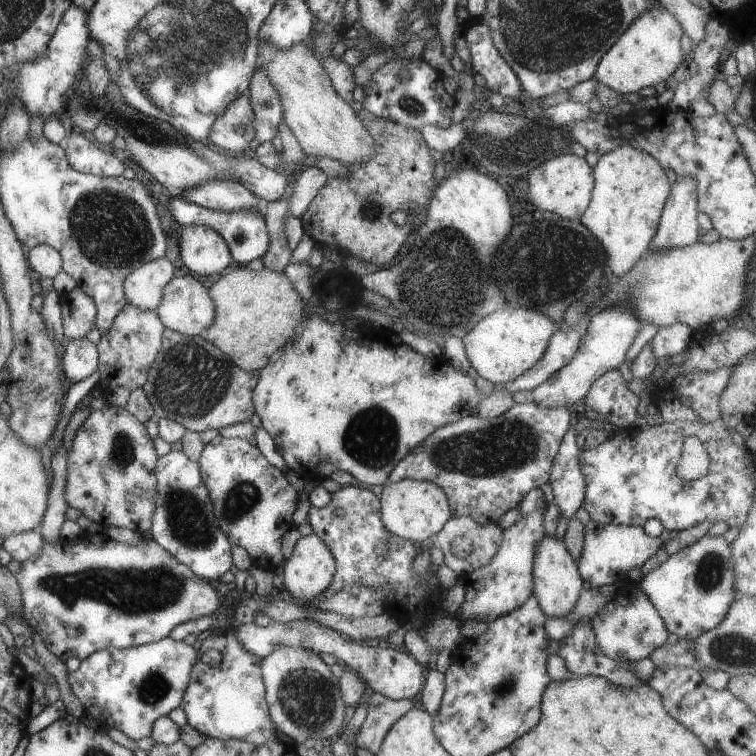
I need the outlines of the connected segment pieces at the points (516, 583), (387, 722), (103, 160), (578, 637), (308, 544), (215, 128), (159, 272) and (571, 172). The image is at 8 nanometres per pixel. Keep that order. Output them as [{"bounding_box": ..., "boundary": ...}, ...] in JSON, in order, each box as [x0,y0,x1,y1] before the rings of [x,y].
[{"bounding_box":[457,487,546,623],"boundary":[[[539,487],[532,488],[527,494],[524,494],[517,506],[521,512],[521,518],[503,530],[496,555],[485,566],[457,577],[458,583],[465,590],[464,600],[460,606],[465,620],[489,623],[520,607],[532,593],[534,546],[543,536],[542,517],[546,505],[543,491]]]},{"bounding_box":[354,692,413,755],"boundary":[[[368,692],[364,698],[368,706],[366,717],[359,725],[354,742],[355,746],[374,755],[389,727],[413,708],[413,702],[411,699],[393,700],[378,692]]]},{"bounding_box":[66,131,126,177],"boundary":[[[67,131],[66,140],[66,159],[74,171],[98,177],[116,177],[125,170],[126,163],[121,158],[94,146],[84,133]]]},{"bounding_box":[543,620,643,688],"boundary":[[[590,620],[577,621],[569,634],[566,634],[563,638],[557,640],[547,640],[547,646],[543,648],[543,654],[549,655],[559,655],[563,662],[565,663],[565,668],[571,674],[575,674],[578,677],[603,677],[613,684],[621,685],[624,687],[633,688],[637,684],[643,684],[637,679],[632,667],[632,662],[619,659],[612,659],[605,656],[599,645],[596,643],[594,637],[594,630]]]},{"bounding_box":[282,534,335,603],"boundary":[[[315,534],[299,537],[282,569],[284,588],[305,603],[327,590],[335,572],[334,558]]]},{"bounding_box":[207,90,255,154],"boundary":[[[245,90],[211,123],[207,133],[208,144],[225,154],[243,154],[245,147],[255,137],[253,119],[254,112]]]},{"bounding_box":[122,257,176,311],"boundary":[[[165,257],[143,263],[122,282],[123,301],[142,311],[155,311],[162,290],[176,271]]]},{"bounding_box":[525,152,594,220],"boundary":[[[571,152],[563,153],[543,161],[527,174],[525,192],[531,208],[537,206],[539,210],[547,210],[557,214],[559,218],[575,218],[579,220],[581,213],[590,201],[590,192],[594,185],[592,168],[584,159]]]}]

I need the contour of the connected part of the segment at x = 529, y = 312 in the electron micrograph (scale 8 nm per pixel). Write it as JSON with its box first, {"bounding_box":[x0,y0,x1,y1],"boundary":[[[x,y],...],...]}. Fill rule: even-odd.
{"bounding_box":[461,307,556,386],"boundary":[[[529,307],[501,308],[485,316],[461,339],[472,375],[490,380],[495,386],[515,380],[543,356],[556,329],[552,318]]]}

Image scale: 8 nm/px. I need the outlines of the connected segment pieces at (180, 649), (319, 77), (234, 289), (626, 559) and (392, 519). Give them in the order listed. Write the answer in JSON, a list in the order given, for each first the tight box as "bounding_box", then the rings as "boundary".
[{"bounding_box":[67,636,200,740],"boundary":[[[167,636],[158,640],[157,642],[145,643],[139,646],[127,647],[124,649],[101,649],[92,652],[89,656],[80,660],[80,665],[74,671],[68,671],[67,678],[69,686],[73,694],[78,698],[82,704],[84,710],[83,714],[87,717],[95,719],[103,728],[116,728],[119,732],[123,732],[125,736],[132,738],[133,740],[139,740],[139,738],[145,738],[150,736],[152,731],[152,724],[156,718],[167,715],[170,710],[180,706],[180,702],[189,680],[189,671],[192,666],[200,660],[200,654],[191,647],[183,643],[183,641],[174,641],[171,637]]]},{"bounding_box":[257,41,374,165],"boundary":[[[259,41],[257,54],[257,67],[261,67],[273,85],[274,91],[278,92],[282,104],[282,119],[295,136],[297,142],[306,155],[306,160],[311,158],[328,158],[342,165],[361,165],[374,155],[374,140],[351,109],[330,84],[328,73],[323,70],[319,61],[313,56],[304,42],[290,46],[288,49],[276,49],[266,41]]]},{"bounding_box":[202,265,304,371],"boundary":[[[232,265],[222,272],[219,279],[207,290],[215,305],[215,316],[211,326],[206,328],[202,336],[244,371],[260,371],[266,365],[269,356],[294,335],[295,328],[304,318],[304,302],[283,272],[265,268],[252,271],[245,266]]]},{"bounding_box":[575,524,663,587],"boundary":[[[597,524],[595,528],[584,532],[582,551],[575,562],[581,580],[589,582],[591,587],[613,585],[617,580],[625,578],[625,574],[631,568],[639,568],[661,546],[663,543],[659,537],[648,536],[643,527]]]},{"bounding_box":[380,479,450,544],"boundary":[[[401,479],[382,485],[380,493],[380,517],[383,526],[402,539],[427,544],[450,517],[446,494],[433,483]]]}]

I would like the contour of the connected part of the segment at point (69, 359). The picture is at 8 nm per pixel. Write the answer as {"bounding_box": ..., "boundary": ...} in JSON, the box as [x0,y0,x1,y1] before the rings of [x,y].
{"bounding_box":[61,337,98,384],"boundary":[[[87,337],[68,339],[61,358],[61,370],[72,384],[79,383],[97,369],[98,354]]]}

